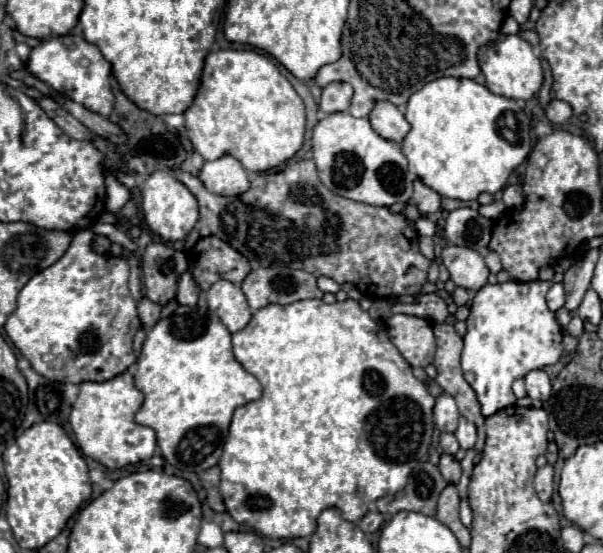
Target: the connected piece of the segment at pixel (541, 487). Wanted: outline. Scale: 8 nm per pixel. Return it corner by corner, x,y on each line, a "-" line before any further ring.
545,465
545,467
539,467
537,469
537,475
535,475
535,481
533,481
533,487
537,491
537,495
543,499
543,501
551,501
551,493
553,493
553,465

